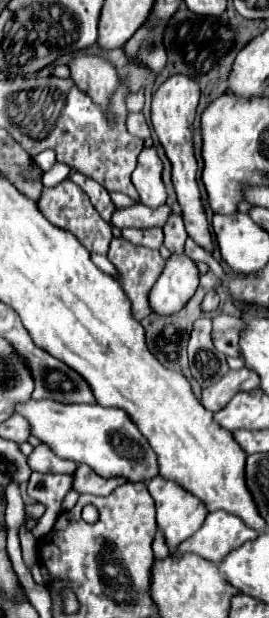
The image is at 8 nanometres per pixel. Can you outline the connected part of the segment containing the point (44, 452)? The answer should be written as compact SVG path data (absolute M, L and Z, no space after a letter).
M40 444L34 448L34 452L30 454L30 466L32 470L38 470L38 472L60 472L60 474L74 474L76 470L76 462L58 458L52 452L52 448L46 444Z

